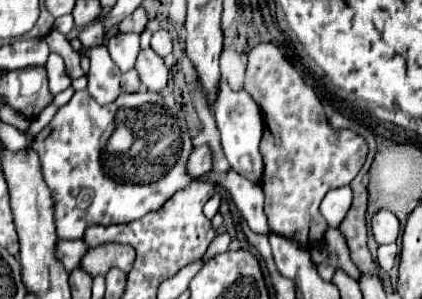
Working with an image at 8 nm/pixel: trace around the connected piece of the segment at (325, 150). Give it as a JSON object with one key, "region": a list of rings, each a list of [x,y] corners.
{"region":[[[261,43],[249,51],[249,65],[245,75],[245,91],[251,93],[255,103],[261,107],[265,115],[265,133],[261,141],[261,153],[265,159],[265,173],[261,179],[261,187],[265,193],[265,215],[269,221],[269,229],[273,233],[281,233],[305,249],[313,247],[323,239],[327,231],[327,221],[319,213],[319,203],[329,189],[349,185],[351,179],[361,171],[367,157],[367,141],[353,133],[351,129],[333,129],[327,123],[323,113],[323,105],[314,88],[306,84],[301,71],[293,67],[291,61],[279,51],[277,45]]]}

